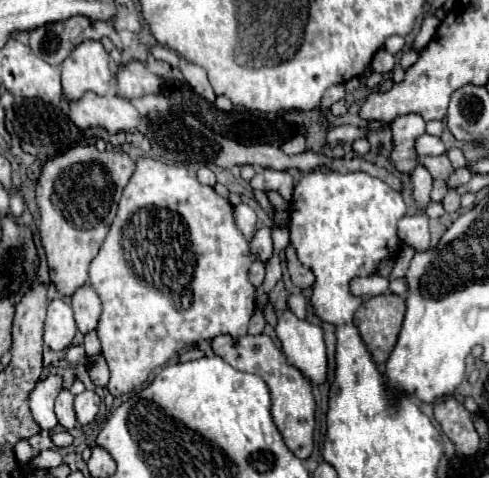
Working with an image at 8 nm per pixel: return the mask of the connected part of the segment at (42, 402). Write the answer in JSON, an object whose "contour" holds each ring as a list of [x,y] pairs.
{"contour":[[[48,375],[46,379],[38,381],[36,387],[30,393],[30,411],[34,415],[34,421],[42,429],[54,429],[58,425],[54,415],[54,401],[58,393],[64,389],[62,377]]]}

